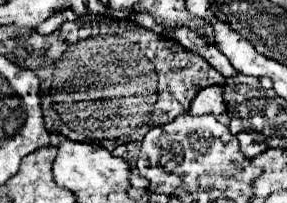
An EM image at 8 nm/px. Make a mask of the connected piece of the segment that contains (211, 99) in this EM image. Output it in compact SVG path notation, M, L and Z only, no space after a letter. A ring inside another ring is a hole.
M217 85L215 87L205 87L197 93L197 97L191 103L189 113L191 115L215 115L217 119L217 111L225 111L225 101L223 101L223 93L217 95ZM217 105L221 105L221 109L217 109Z

